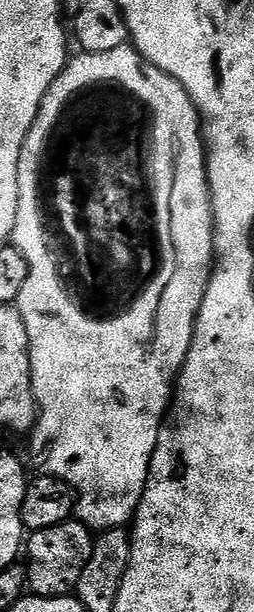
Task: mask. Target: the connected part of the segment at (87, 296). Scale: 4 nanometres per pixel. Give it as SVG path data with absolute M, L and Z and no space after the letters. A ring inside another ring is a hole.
M130 43L116 47L116 51L79 52L77 56L67 60L62 74L56 83L52 83L20 151L18 196L22 199L22 213L16 213L16 224L34 225L34 229L26 229L26 253L30 253L30 233L38 237L38 245L34 245L38 253L28 260L28 279L24 279L24 291L20 291L16 308L28 331L32 391L34 402L38 404L38 419L28 437L30 457L38 464L37 472L41 476L58 477L74 490L77 520L91 531L101 531L129 526L144 495L154 442L172 403L176 375L182 372L182 365L186 362L200 303L210 282L210 270L214 267L214 212L206 178L204 133L194 104L182 84L156 66L146 64ZM102 84L122 86L109 92L101 89ZM101 145L106 145L106 161L102 161Z

